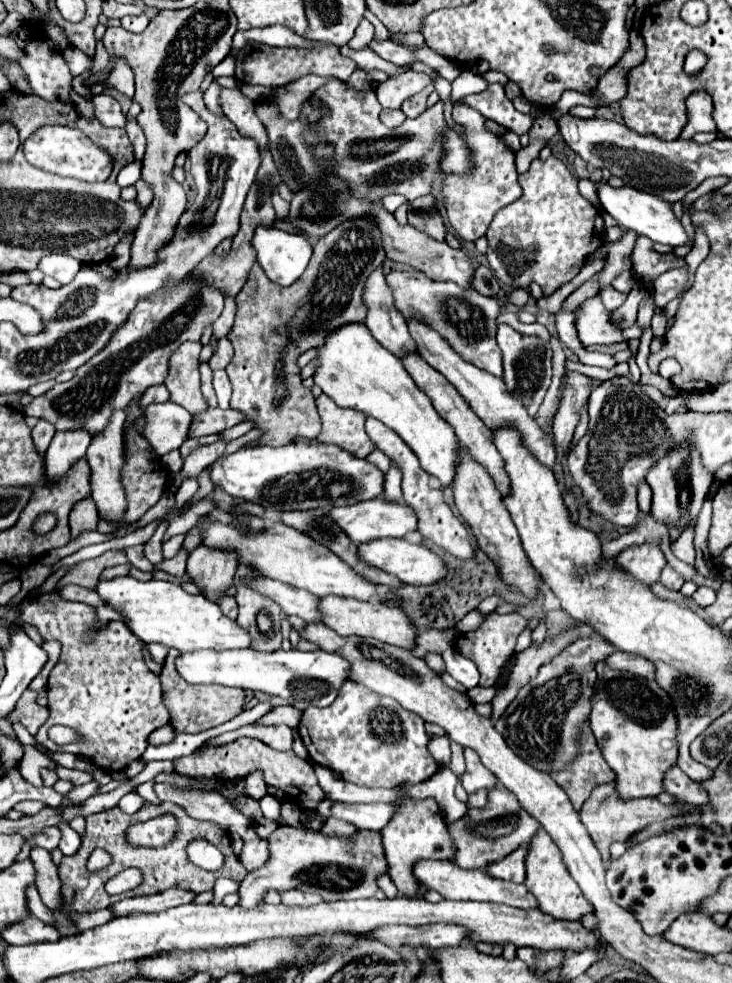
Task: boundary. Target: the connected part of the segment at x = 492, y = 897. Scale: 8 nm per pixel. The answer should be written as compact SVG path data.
M420 861L414 867L414 875L416 879L428 887L438 891L444 899L458 899L458 901L490 901L490 903L502 903L502 905L510 905L510 907L518 907L518 909L536 909L538 901L536 897L526 889L526 885L516 885L516 883L508 883L508 881L500 881L496 877L490 877L486 871L482 869L462 869L452 861Z

